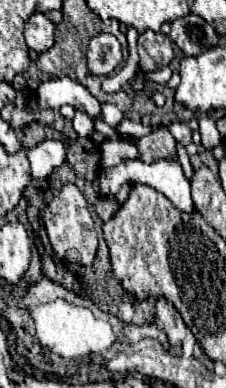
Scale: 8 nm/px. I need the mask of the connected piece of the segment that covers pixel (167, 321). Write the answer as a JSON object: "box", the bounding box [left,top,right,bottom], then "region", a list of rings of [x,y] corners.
{"box":[157,297,187,345],"region":[[[165,297],[157,299],[157,325],[167,333],[171,345],[181,345],[181,341],[187,333],[187,327],[183,323],[179,311]]]}

